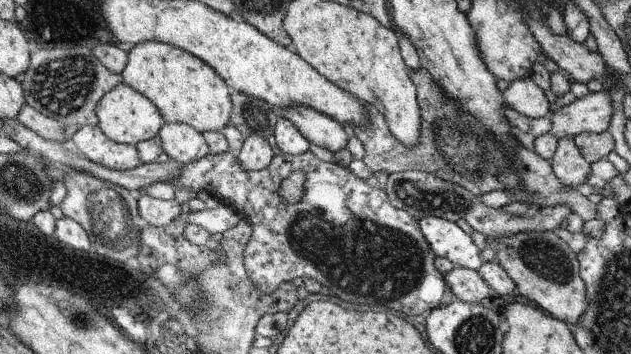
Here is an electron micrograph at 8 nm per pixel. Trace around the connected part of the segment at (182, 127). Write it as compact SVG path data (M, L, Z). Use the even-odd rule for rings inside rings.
M166 123L159 137L163 152L182 165L202 160L210 152L203 135L184 123Z

